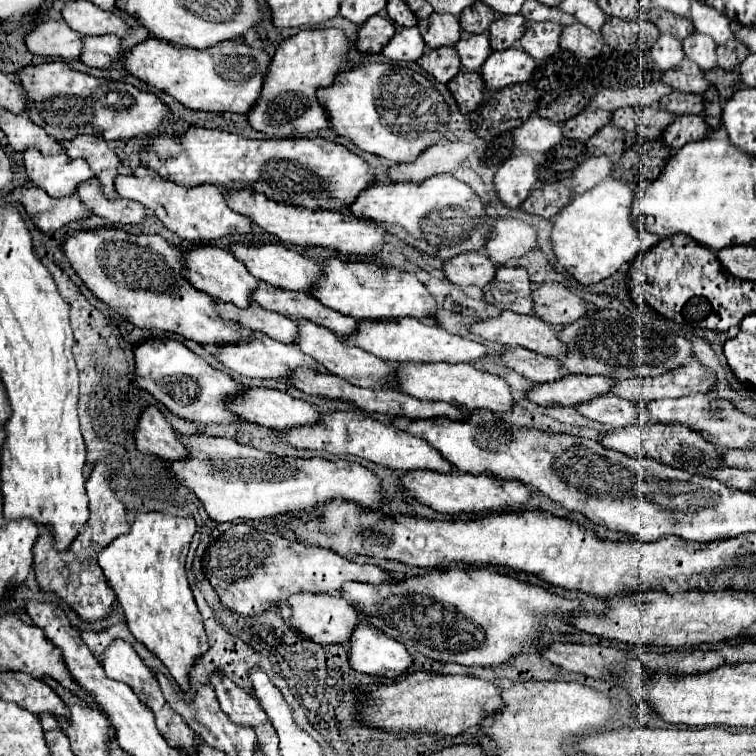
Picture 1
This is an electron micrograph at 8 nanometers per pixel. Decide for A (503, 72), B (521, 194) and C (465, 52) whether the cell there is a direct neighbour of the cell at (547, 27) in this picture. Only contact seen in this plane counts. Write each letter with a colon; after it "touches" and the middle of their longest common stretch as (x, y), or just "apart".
A: touches (527, 53)
B: apart
C: apart

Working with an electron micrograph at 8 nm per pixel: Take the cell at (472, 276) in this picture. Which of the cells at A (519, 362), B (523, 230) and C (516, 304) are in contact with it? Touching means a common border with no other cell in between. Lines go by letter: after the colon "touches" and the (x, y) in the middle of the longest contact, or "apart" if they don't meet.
A: apart
B: touches (491, 258)
C: touches (493, 278)

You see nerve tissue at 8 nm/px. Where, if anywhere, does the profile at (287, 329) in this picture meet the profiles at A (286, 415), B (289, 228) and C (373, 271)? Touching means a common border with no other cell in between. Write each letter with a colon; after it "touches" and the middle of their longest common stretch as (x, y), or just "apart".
A: apart
B: apart
C: apart

